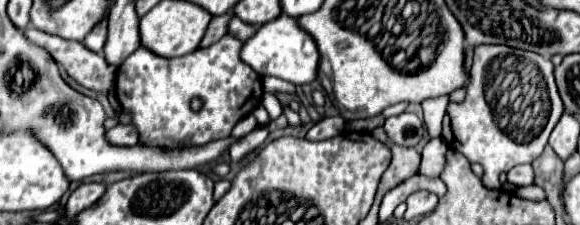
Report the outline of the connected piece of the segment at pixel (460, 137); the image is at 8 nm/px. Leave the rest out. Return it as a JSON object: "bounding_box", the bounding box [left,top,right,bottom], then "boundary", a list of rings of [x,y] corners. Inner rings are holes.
{"bounding_box":[443,46,563,190],"boundary":[[[477,46],[475,62],[471,66],[471,82],[467,88],[467,98],[461,104],[449,104],[443,120],[445,142],[461,152],[469,162],[483,166],[483,184],[491,190],[499,188],[499,174],[511,170],[517,164],[533,162],[539,158],[547,146],[549,134],[563,114],[563,102],[559,98],[555,80],[553,88],[547,88],[545,72],[537,64],[537,56],[527,50],[517,50],[509,46]]]}

